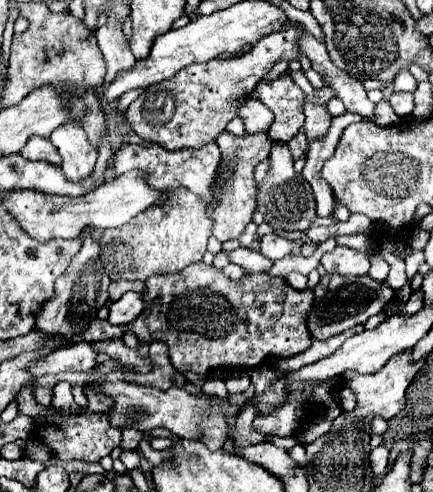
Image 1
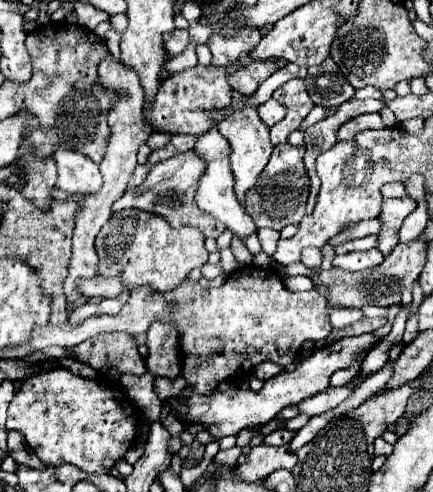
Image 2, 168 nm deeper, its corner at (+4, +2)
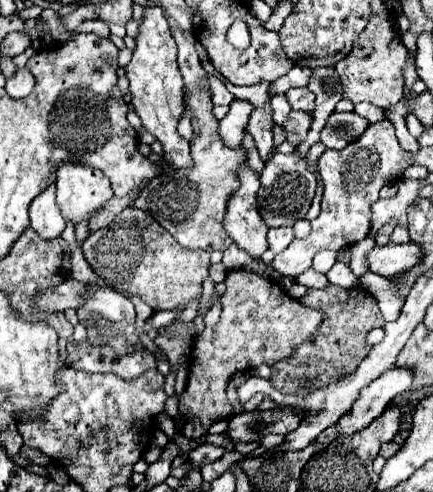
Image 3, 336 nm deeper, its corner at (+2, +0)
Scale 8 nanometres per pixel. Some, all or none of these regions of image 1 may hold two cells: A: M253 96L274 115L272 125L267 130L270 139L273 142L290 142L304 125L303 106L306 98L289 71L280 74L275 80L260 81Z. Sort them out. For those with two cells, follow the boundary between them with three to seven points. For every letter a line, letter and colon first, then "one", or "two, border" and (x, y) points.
A: one

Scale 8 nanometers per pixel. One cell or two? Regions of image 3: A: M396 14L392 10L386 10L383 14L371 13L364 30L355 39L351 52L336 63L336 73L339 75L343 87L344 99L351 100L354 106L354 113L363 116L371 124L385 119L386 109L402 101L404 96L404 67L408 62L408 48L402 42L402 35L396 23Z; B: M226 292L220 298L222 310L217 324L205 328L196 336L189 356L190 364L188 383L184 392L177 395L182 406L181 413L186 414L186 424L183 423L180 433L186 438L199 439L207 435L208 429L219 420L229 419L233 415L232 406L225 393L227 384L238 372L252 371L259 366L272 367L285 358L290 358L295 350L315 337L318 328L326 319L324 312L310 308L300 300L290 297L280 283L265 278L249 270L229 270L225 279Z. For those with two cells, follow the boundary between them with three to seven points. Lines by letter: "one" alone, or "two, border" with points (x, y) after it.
A: two, border (354, 104), (365, 101), (385, 109)
B: one

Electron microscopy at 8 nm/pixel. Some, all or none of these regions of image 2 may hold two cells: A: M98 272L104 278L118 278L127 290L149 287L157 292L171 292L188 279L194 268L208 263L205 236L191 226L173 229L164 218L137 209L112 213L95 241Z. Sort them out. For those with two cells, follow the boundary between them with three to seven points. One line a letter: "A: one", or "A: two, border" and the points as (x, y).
A: one

